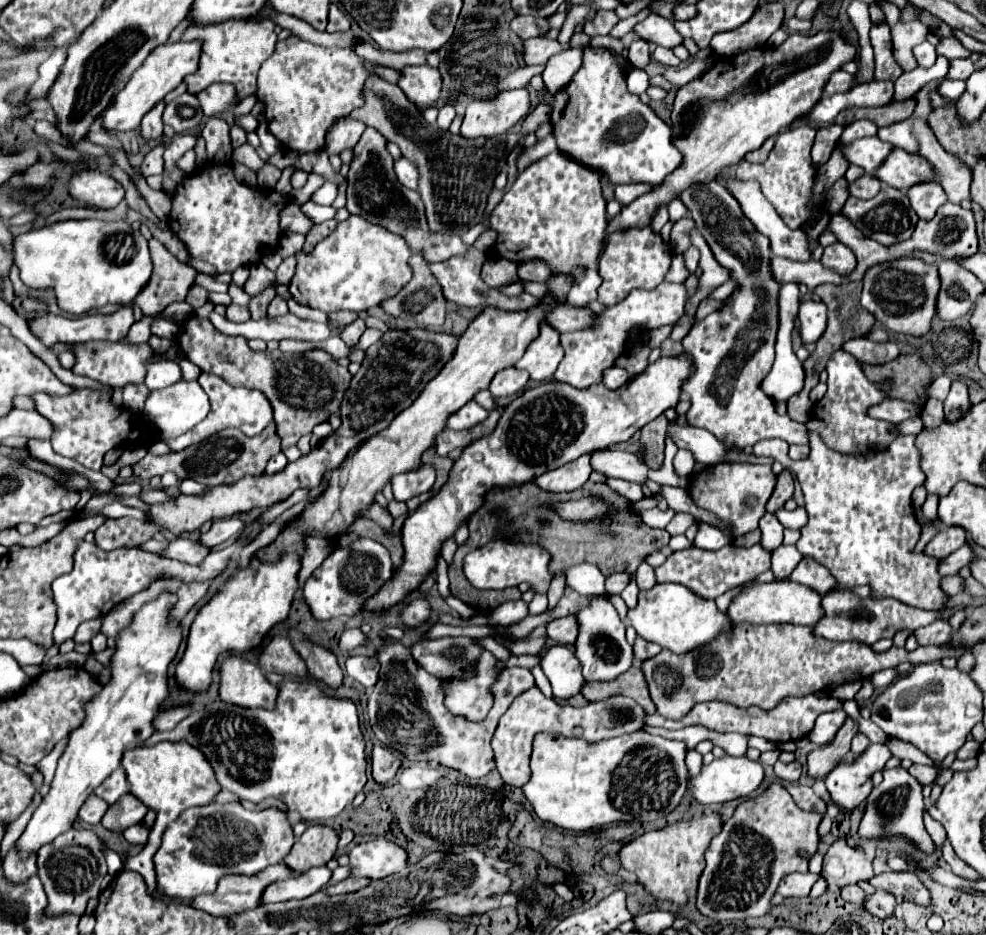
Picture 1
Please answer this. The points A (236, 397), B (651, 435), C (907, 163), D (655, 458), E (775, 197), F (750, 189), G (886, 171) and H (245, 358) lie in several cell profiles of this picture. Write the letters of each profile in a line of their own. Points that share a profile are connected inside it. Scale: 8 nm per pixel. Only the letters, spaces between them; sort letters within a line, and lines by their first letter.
A
B D
C G
E
F
H

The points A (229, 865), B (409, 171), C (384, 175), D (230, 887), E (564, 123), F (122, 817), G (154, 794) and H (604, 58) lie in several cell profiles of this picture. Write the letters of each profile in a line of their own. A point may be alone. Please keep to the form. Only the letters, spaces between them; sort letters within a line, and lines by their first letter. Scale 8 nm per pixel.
A
B
C
D
E H
F
G

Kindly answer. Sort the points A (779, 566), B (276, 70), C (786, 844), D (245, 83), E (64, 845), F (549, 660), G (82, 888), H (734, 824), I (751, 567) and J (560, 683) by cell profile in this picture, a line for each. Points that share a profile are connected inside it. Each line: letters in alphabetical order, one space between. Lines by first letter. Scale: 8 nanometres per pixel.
A
B
C H
D
E G
F J
I

